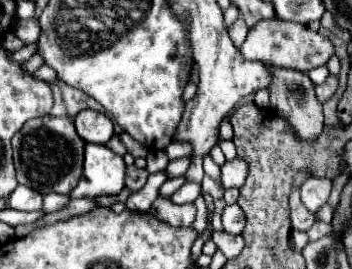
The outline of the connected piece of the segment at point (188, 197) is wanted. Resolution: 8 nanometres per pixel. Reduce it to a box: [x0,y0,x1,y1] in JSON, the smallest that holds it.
[170,183,200,205]

